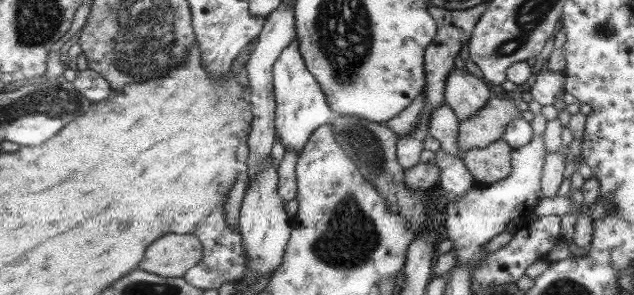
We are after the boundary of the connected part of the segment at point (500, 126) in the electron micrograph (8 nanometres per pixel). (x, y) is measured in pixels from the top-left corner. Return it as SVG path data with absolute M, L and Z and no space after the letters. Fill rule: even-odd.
M497 96L490 97L477 113L458 122L458 148L465 152L490 146L502 139L506 125L516 117L520 117L520 112L513 102Z

